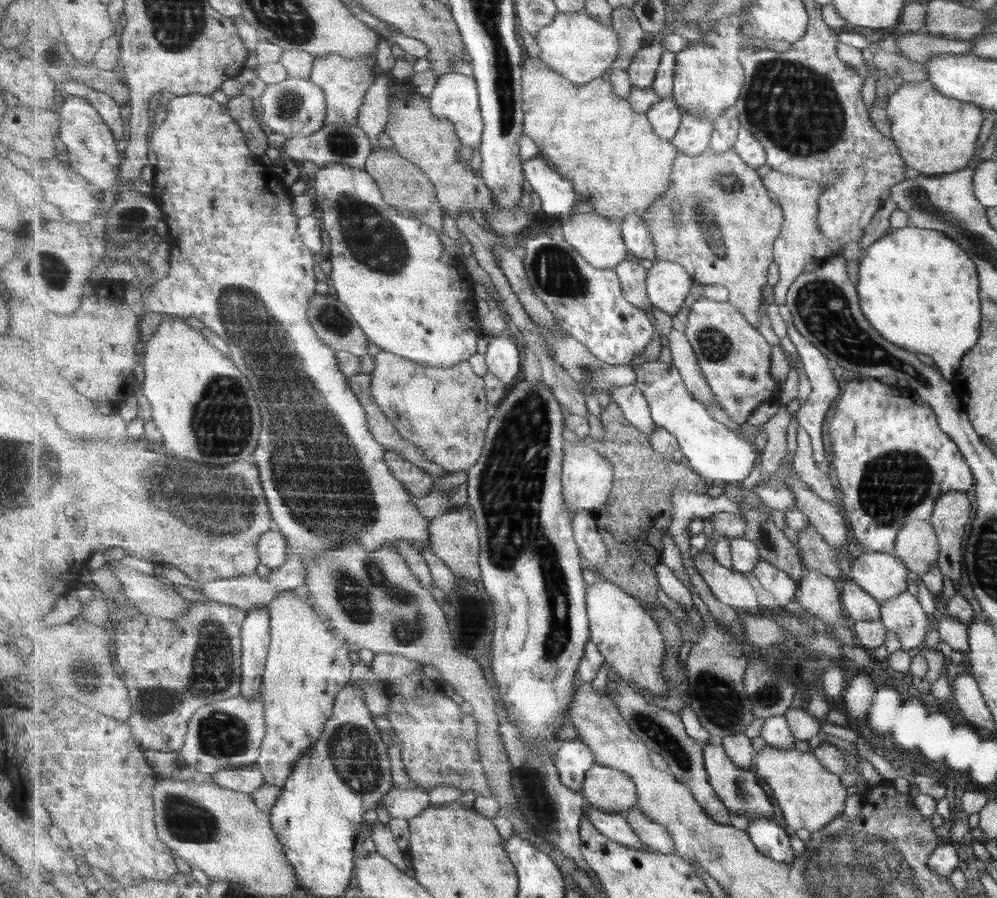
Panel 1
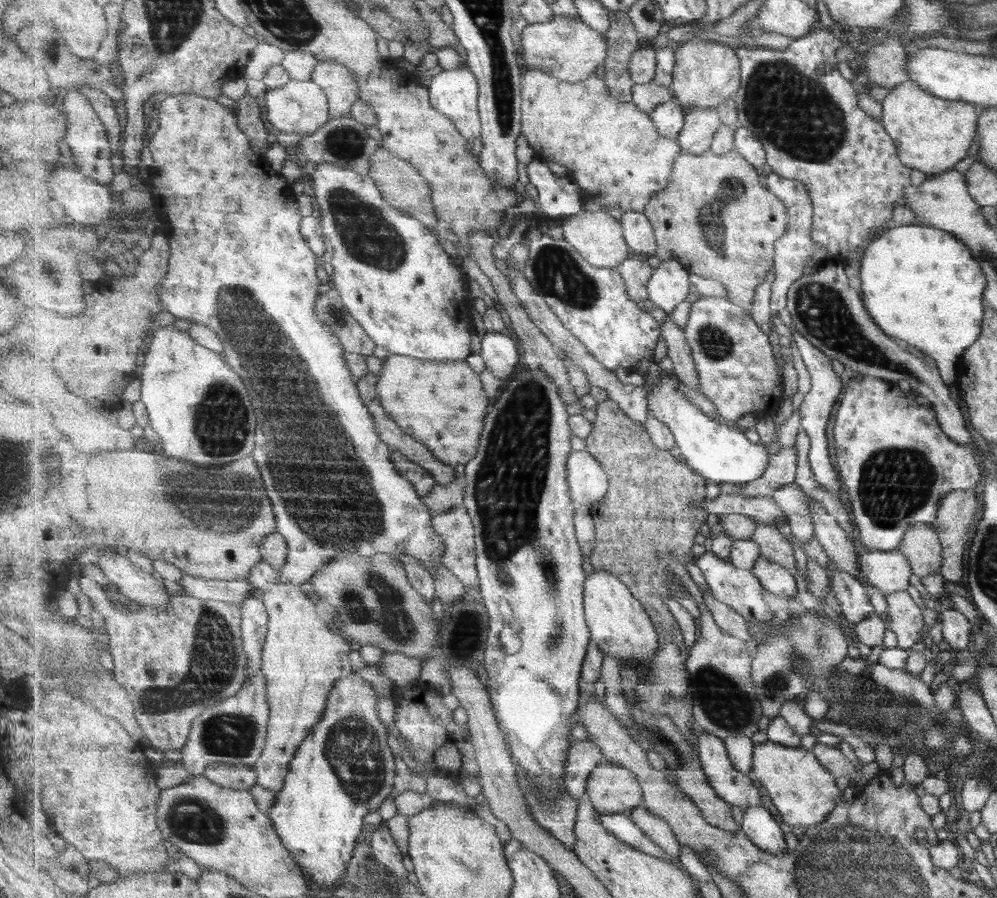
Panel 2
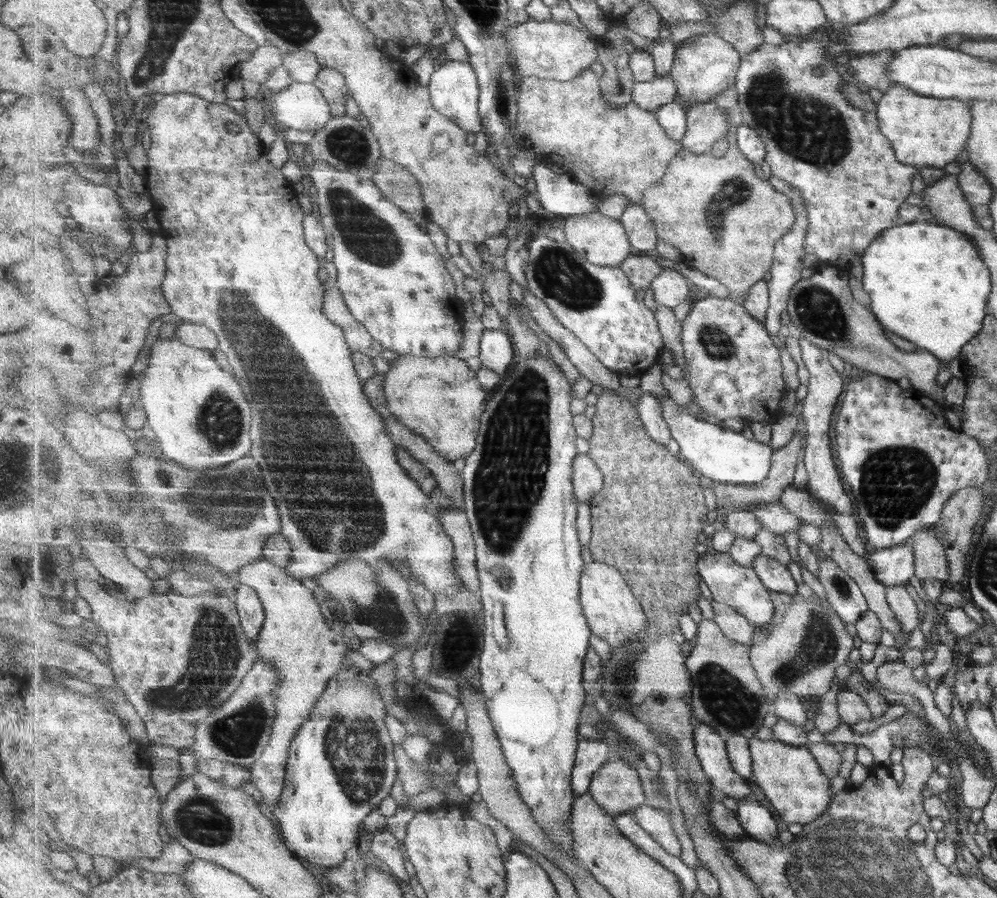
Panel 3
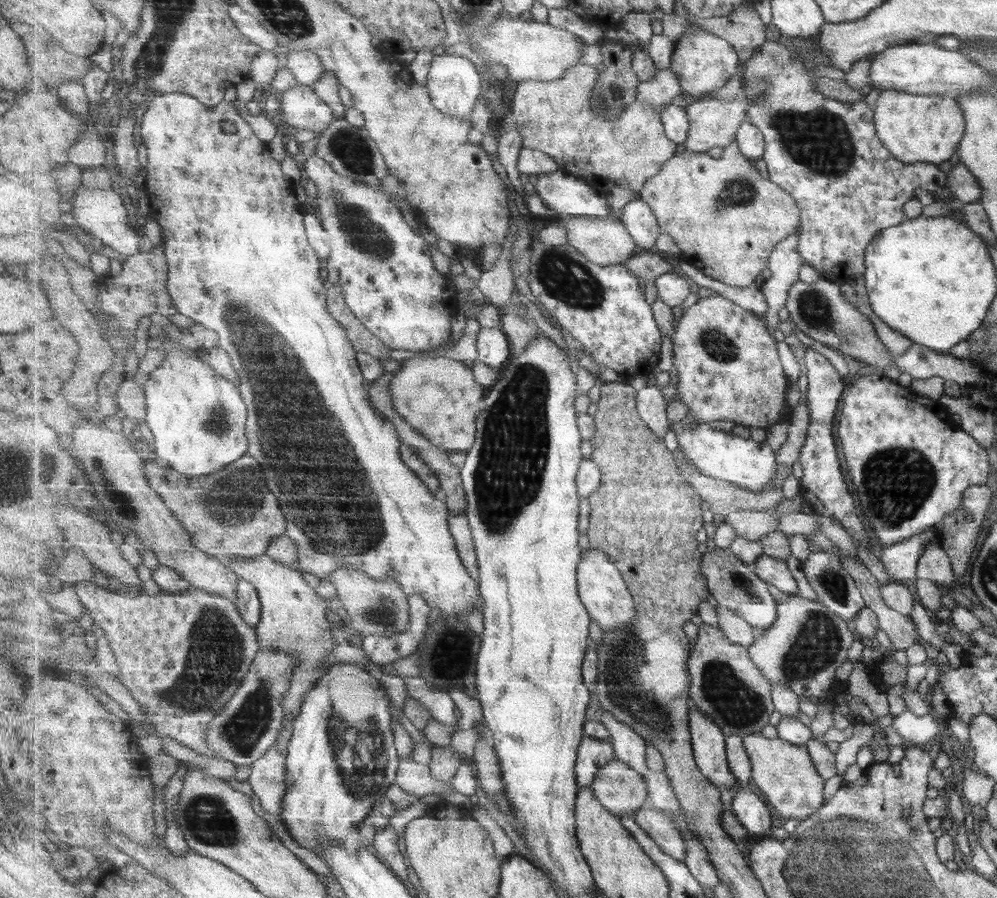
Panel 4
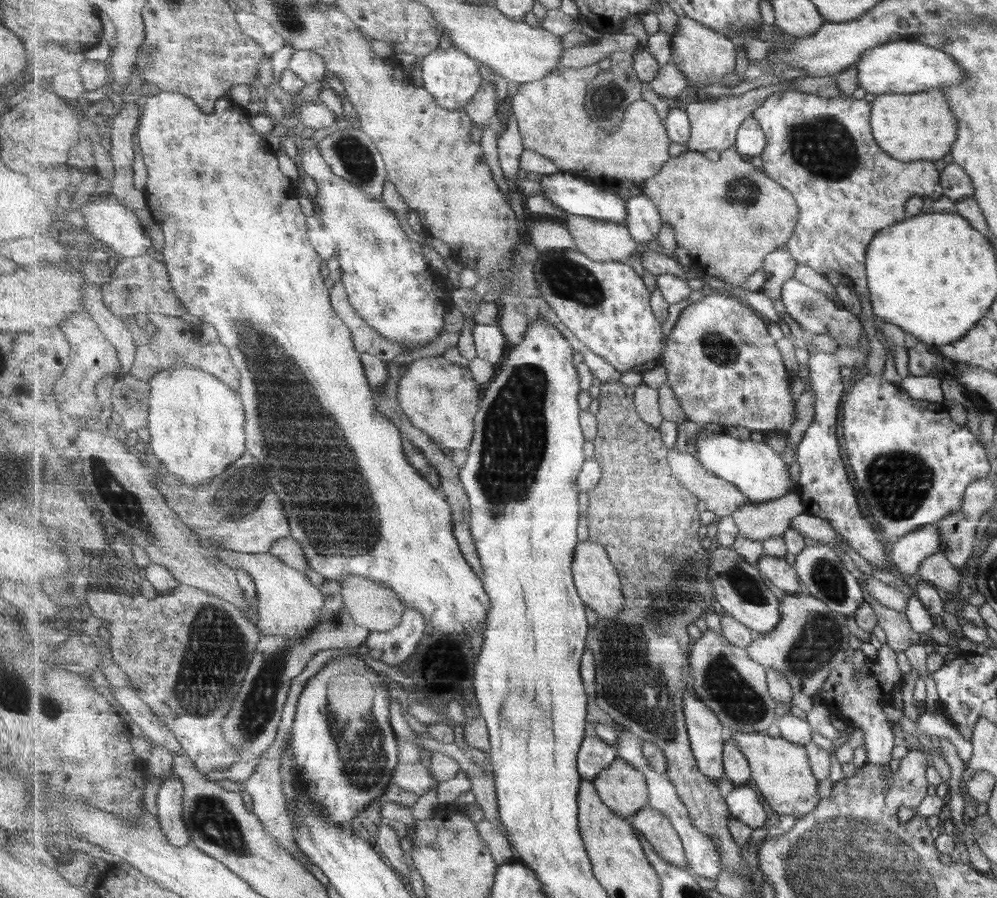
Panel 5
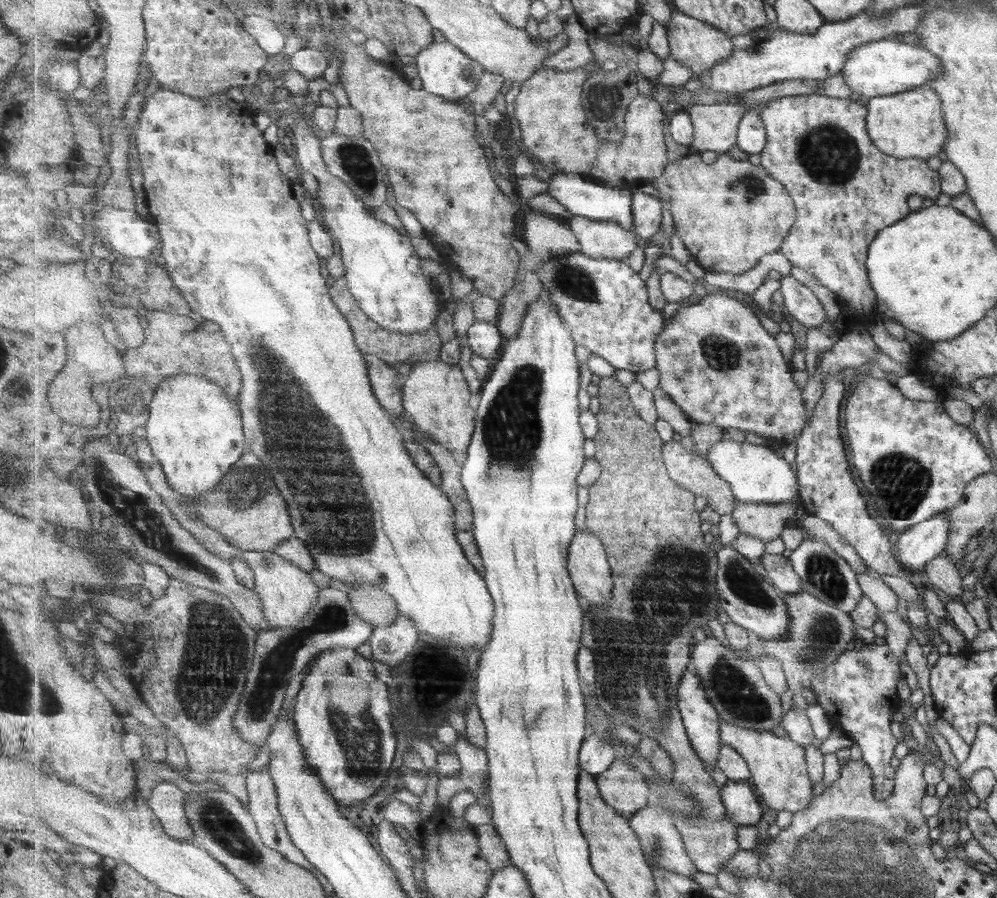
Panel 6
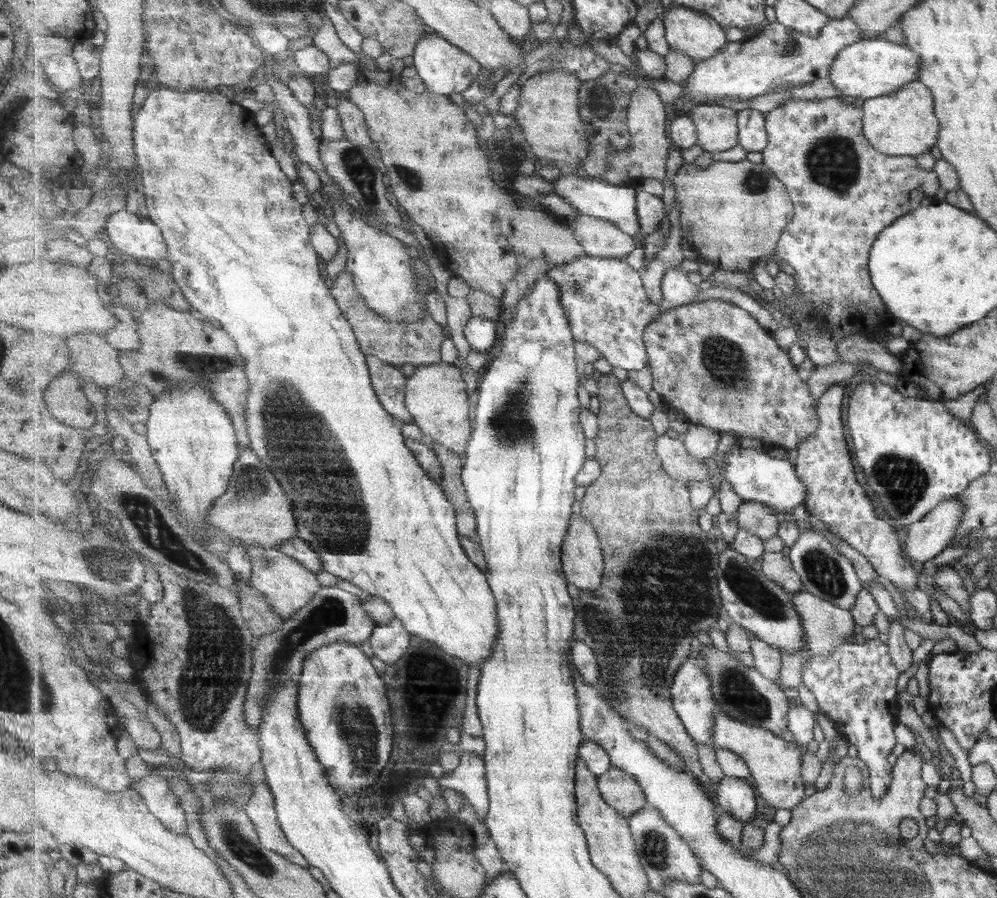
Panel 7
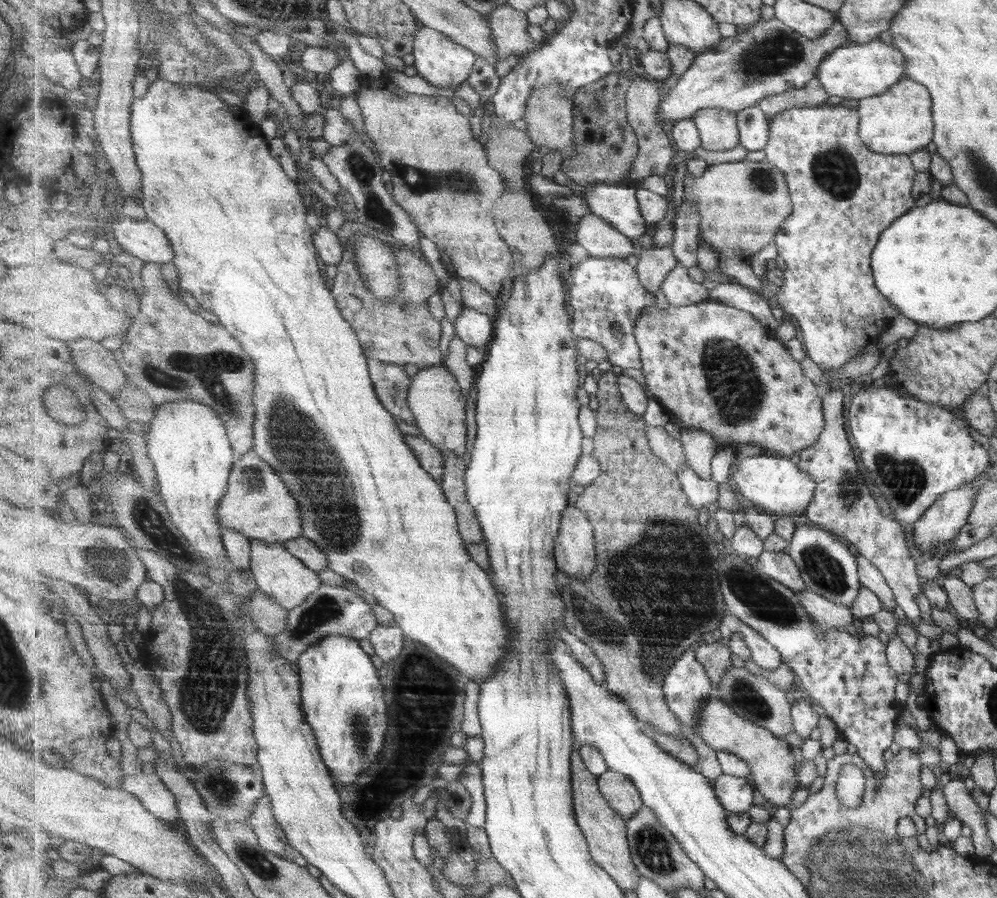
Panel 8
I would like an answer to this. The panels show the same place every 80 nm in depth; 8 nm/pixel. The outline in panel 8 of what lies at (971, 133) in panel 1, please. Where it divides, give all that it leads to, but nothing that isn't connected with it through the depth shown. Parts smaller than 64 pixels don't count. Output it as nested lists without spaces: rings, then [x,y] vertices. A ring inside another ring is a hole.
[[[902,76],[880,95],[859,99],[857,103],[859,135],[871,152],[909,155],[925,149],[931,142],[933,121],[930,115],[930,94],[917,81]]]

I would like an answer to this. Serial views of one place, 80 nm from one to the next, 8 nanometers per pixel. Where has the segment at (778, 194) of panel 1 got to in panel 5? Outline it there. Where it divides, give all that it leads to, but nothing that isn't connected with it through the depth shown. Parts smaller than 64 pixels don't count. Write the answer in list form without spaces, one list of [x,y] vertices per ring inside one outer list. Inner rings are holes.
[[[787,245],[768,254],[764,262],[764,269],[771,276],[763,284],[762,290],[771,301],[782,299],[783,285],[788,280],[795,278],[797,264],[797,260],[790,253]]]

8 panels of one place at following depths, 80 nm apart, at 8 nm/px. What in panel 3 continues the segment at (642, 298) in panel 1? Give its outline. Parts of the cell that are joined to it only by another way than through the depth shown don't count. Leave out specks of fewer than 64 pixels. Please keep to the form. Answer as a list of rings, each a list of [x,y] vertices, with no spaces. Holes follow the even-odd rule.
[[[634,253],[620,267],[640,295],[645,290],[649,290],[655,277],[663,270],[663,267],[655,261],[654,253]]]

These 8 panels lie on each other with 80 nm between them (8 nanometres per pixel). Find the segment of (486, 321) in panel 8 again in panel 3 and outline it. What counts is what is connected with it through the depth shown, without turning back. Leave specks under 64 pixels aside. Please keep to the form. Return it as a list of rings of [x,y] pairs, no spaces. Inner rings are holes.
[[[485,329],[479,358],[482,366],[494,370],[504,378],[517,361],[511,336],[503,330]]]

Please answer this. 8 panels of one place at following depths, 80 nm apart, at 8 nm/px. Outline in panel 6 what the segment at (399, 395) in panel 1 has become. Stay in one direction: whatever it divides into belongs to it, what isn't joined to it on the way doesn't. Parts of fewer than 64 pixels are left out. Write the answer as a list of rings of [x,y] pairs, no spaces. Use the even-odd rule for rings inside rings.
[[[440,359],[419,361],[405,381],[404,407],[419,430],[451,451],[467,451],[476,431],[476,411],[469,404],[473,394],[461,368]]]

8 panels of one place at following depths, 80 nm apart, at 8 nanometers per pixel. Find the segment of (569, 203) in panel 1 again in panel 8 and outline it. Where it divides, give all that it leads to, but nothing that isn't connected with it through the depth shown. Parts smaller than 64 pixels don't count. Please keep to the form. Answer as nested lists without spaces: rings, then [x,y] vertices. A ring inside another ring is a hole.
[[[595,184],[586,188],[581,198],[587,201],[591,212],[604,218],[629,239],[641,238],[647,232],[648,222],[641,212],[636,186]]]

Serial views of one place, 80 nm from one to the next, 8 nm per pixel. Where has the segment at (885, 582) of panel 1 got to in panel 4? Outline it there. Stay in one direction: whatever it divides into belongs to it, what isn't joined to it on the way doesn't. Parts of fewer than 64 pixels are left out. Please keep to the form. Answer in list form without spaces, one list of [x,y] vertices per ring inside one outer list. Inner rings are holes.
[[[931,529],[924,533],[906,537],[901,542],[881,547],[878,550],[878,559],[885,572],[890,576],[891,582],[911,580],[916,576],[916,560],[921,549],[934,538]]]

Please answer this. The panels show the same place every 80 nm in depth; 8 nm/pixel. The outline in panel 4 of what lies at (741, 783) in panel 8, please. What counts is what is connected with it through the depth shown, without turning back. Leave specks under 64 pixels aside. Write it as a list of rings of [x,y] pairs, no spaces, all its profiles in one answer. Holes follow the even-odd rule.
[[[748,789],[738,790],[733,799],[732,810],[749,832],[759,834],[760,837],[768,837],[771,834],[771,814],[765,802],[755,792]]]

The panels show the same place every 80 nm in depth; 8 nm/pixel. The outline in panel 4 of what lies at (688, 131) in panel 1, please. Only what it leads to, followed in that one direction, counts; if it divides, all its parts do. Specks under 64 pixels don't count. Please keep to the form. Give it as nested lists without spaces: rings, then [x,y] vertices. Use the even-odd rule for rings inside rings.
[[[737,96],[733,101],[703,98],[691,103],[688,107],[690,115],[690,134],[684,142],[686,149],[693,152],[708,152],[713,147],[725,148],[736,140],[741,123],[748,118],[748,102]]]

